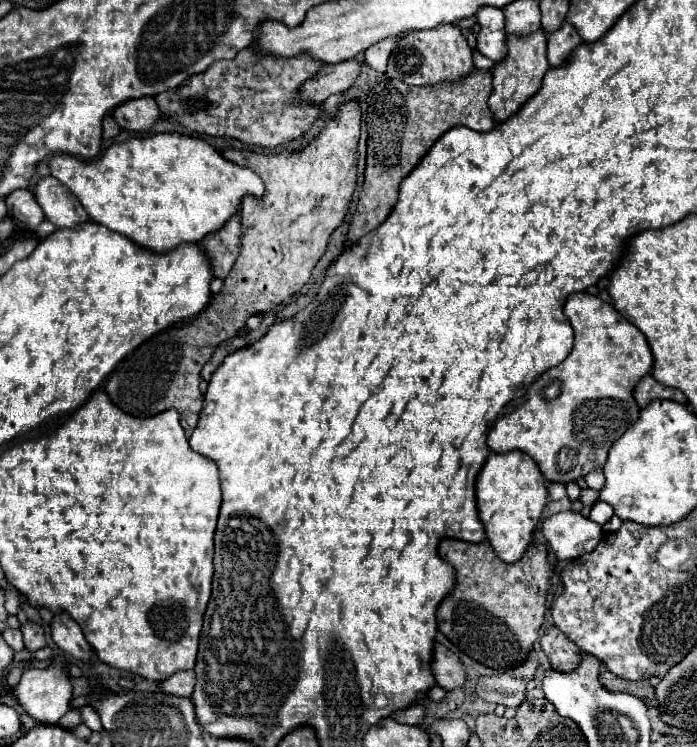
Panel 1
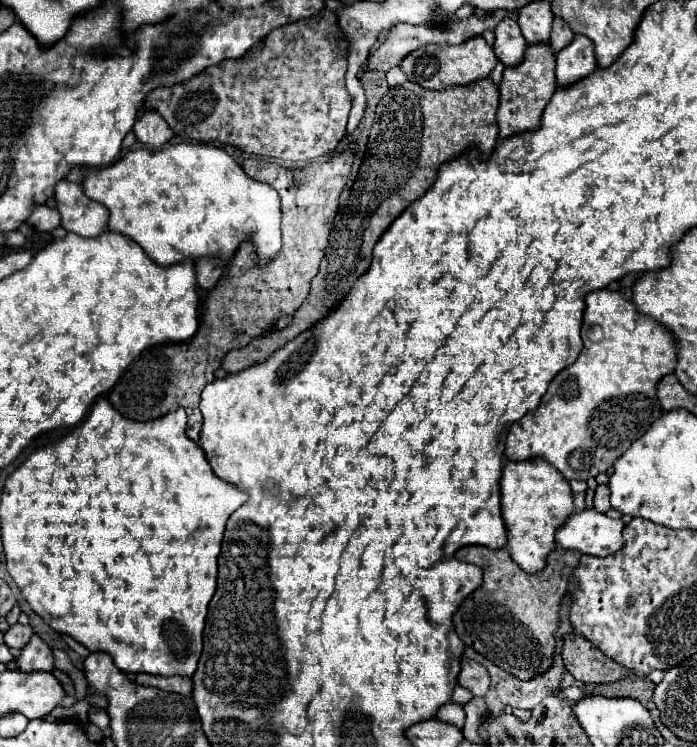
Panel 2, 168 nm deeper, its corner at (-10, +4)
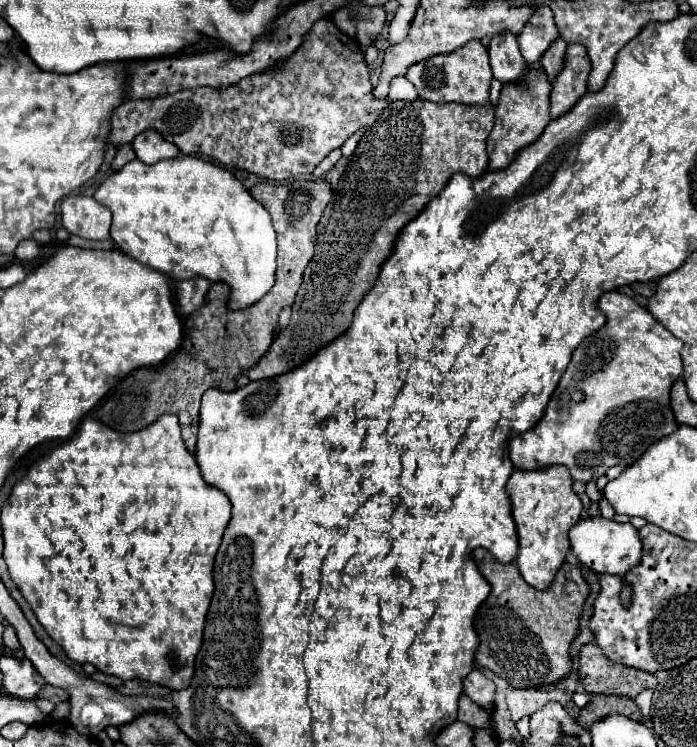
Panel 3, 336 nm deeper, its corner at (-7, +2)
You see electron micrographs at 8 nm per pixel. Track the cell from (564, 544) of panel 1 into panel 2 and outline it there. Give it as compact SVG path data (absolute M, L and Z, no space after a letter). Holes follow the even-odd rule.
M586 508L572 514L562 528L556 530L556 542L566 550L578 550L590 556L608 556L622 548L622 520L612 520L606 514Z

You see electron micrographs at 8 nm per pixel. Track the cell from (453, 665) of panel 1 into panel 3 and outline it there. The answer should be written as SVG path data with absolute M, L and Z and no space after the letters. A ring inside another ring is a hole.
M473 670L463 680L463 692L481 708L491 708L495 700L495 684L481 670Z

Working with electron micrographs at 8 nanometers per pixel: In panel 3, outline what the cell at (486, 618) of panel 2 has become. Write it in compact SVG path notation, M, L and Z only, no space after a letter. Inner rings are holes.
M483 548L473 552L473 560L477 562L477 566L479 566L481 574L487 578L487 582L491 584L491 594L481 604L481 608L475 616L475 630L481 640L479 650L477 650L477 664L481 668L495 672L499 678L505 678L515 688L541 688L541 686L549 686L549 684L555 684L555 682L567 678L571 674L571 666L573 666L571 656L569 656L569 646L579 632L581 610L591 592L589 582L583 578L579 566L565 564L557 572L551 588L535 590L521 578L515 564L497 562L493 558L493 554Z

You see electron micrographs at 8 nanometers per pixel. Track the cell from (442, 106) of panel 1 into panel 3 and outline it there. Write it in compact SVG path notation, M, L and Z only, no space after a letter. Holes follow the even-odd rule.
M427 100L417 102L391 102L387 114L367 130L351 162L347 164L345 174L339 178L337 188L333 190L333 200L327 204L323 218L317 224L317 242L315 256L305 268L303 284L293 302L293 316L285 330L279 330L273 346L259 360L259 364L247 370L249 380L265 380L279 374L285 374L295 368L295 342L297 342L297 366L305 364L315 356L323 346L345 334L351 326L351 318L363 296L373 288L383 262L391 256L399 232L413 220L417 214L433 200L449 182L455 172L461 172L469 178L479 178L487 170L487 150L485 140L493 128L493 110L491 108L467 108L463 104L431 104Z

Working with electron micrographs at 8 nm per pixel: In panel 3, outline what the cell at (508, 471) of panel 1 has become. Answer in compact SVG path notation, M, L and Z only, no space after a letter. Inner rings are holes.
M549 466L541 470L513 470L507 492L513 504L513 520L519 536L517 568L521 576L537 590L547 590L563 566L569 552L567 532L581 520L581 500L571 488L573 478L565 466Z

